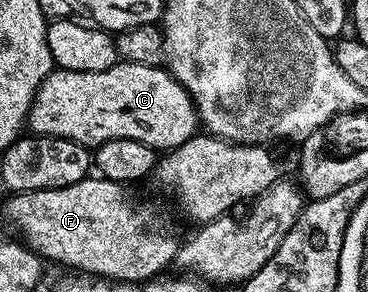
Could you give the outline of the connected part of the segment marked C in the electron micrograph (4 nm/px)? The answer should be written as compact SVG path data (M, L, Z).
M118 61L103 72L75 72L74 70L54 69L37 89L33 98L27 126L34 135L51 138L70 138L79 144L96 148L107 140L130 138L152 146L158 152L168 152L179 148L198 133L199 119L193 97L173 79L168 69L147 64L131 64Z

